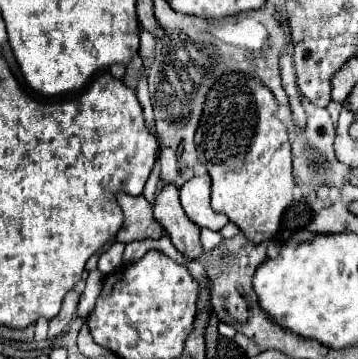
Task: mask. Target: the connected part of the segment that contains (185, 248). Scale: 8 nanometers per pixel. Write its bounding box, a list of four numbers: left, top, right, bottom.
[153,185,201,259]

